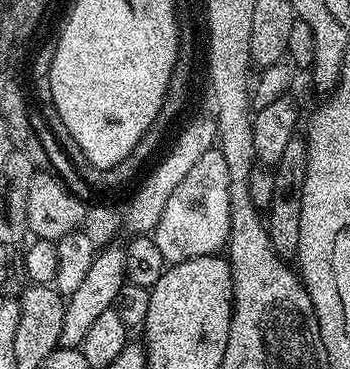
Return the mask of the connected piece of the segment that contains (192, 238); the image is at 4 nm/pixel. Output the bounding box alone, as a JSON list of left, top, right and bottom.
[151,148,229,264]

